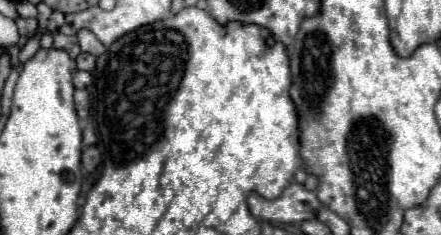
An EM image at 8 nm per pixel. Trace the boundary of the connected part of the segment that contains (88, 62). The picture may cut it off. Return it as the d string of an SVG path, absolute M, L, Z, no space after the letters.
M81 52L81 54L77 56L77 60L75 60L75 66L77 66L79 70L93 70L93 68L95 68L95 56L89 54L89 52Z

